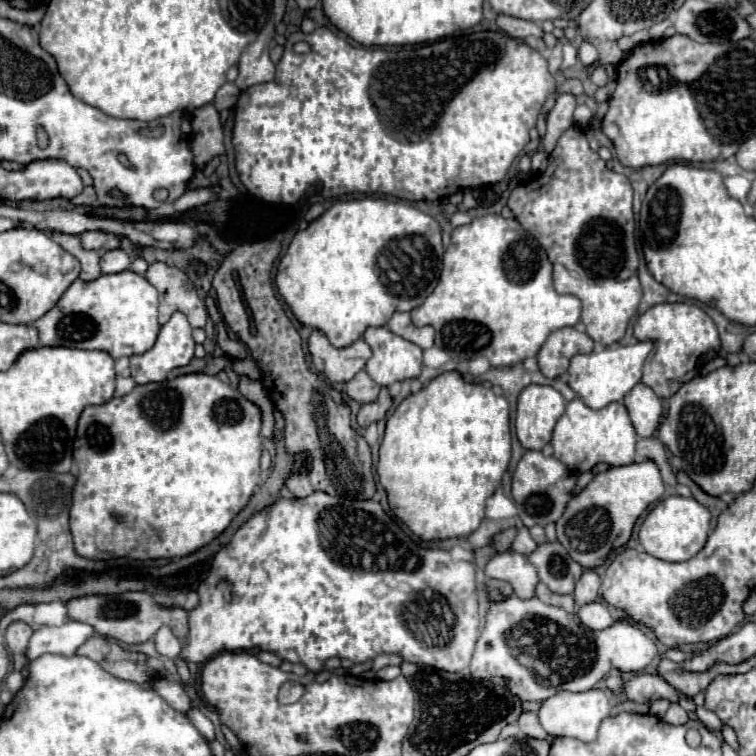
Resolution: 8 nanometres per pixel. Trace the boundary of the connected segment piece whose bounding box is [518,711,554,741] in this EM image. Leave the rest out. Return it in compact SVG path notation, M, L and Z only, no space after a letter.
M524 711L524 713L518 717L518 727L520 727L528 737L548 739L548 741L552 741L552 739L554 739L554 737L550 737L550 735L540 727L538 715L536 715L534 711Z

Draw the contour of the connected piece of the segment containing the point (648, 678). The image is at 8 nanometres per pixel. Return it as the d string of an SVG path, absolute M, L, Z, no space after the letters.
M638 673L632 675L630 679L624 681L624 695L630 701L638 701L638 703L652 703L656 699L670 699L672 703L678 701L678 695L674 691L672 685L668 685L664 679L660 679L658 675L650 675L650 673Z

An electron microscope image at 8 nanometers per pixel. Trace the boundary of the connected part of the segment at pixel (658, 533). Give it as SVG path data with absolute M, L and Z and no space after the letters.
M680 495L662 499L644 519L640 527L640 543L646 553L662 561L688 561L692 559L706 543L710 531L710 511L700 505L696 499L686 499Z

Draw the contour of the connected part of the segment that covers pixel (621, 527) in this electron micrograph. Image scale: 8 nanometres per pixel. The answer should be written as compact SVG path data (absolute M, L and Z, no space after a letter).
M652 459L610 467L608 471L598 473L578 495L568 501L566 511L556 521L556 539L576 563L586 569L594 569L602 565L614 549L628 543L638 517L662 495L664 481L658 465Z

